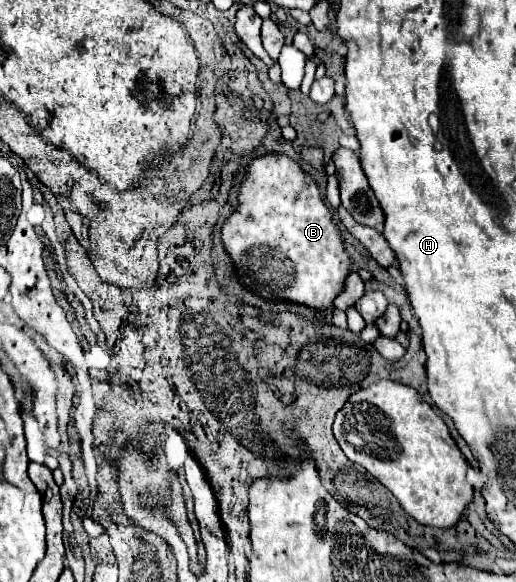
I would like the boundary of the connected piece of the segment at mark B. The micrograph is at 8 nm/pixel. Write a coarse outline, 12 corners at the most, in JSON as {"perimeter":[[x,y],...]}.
{"perimeter":[[259,156],[221,240],[255,292],[329,308],[351,262],[313,178]]}

